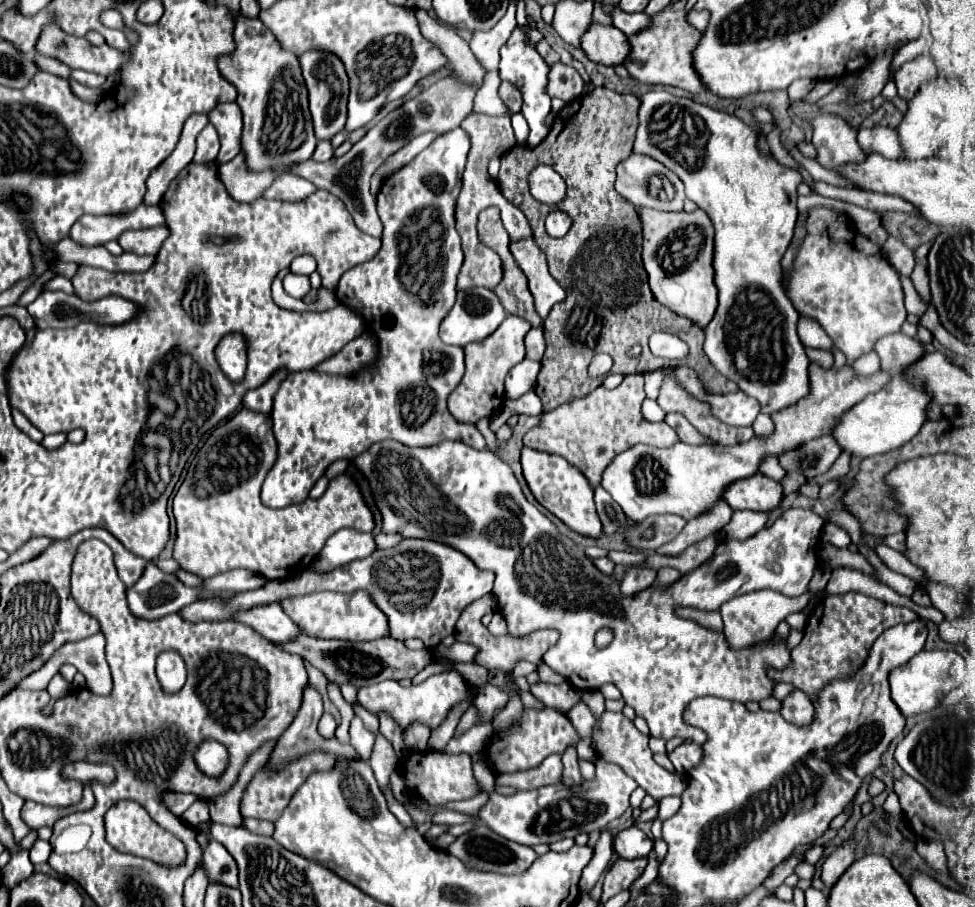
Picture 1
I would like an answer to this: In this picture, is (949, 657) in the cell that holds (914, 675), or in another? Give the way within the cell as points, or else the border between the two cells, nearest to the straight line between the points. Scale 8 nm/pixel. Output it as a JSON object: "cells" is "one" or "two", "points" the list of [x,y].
{"cells":"one","points":[[918,668]]}

